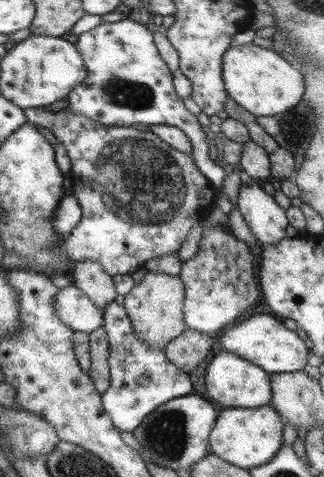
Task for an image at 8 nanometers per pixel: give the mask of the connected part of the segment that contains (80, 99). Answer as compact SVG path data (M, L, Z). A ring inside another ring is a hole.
M127 18L112 23L101 22L98 27L79 34L73 45L82 57L87 73L81 84L73 86L71 92L66 95L68 107L62 109L64 112L80 114L80 116L102 126L130 127L132 124L143 124L178 128L190 141L191 157L196 168L204 175L210 185L215 189L220 189L222 178L226 174L223 171L223 166L221 163L210 159L208 147L211 142L206 138L206 130L201 128L196 120L196 115L192 115L186 110L182 105L182 99L175 93L172 82L173 76L160 59L160 55L158 55L158 51L156 51L152 42L152 32L148 31L145 25L140 25Z

